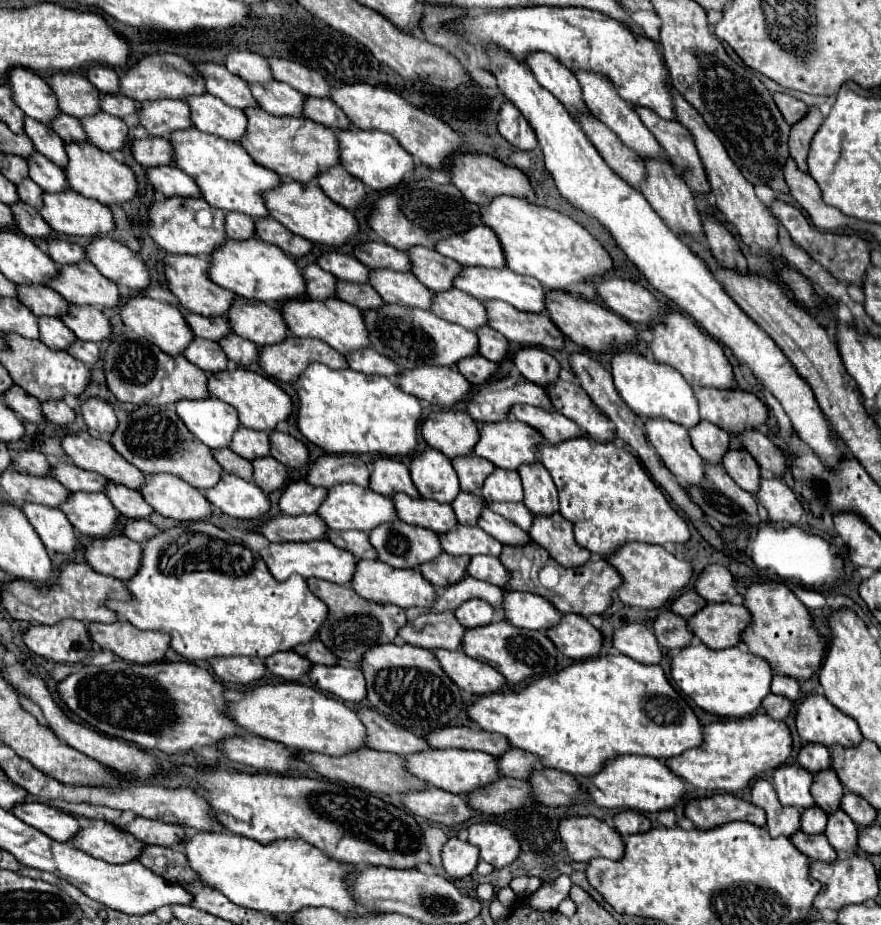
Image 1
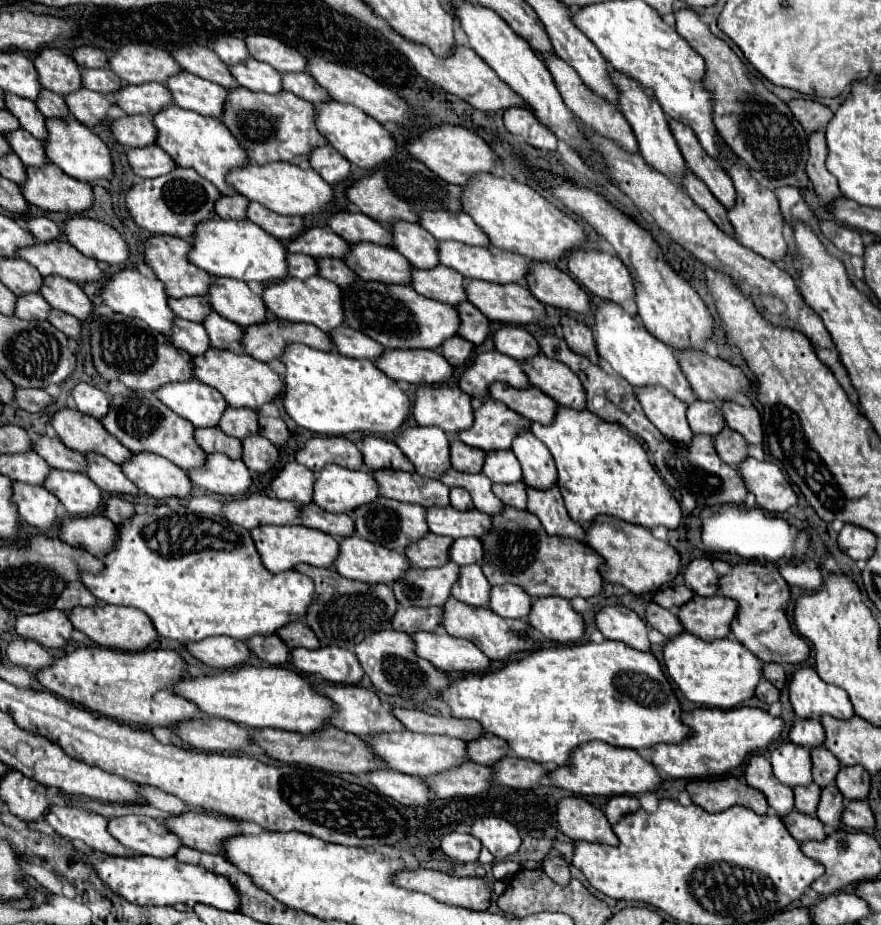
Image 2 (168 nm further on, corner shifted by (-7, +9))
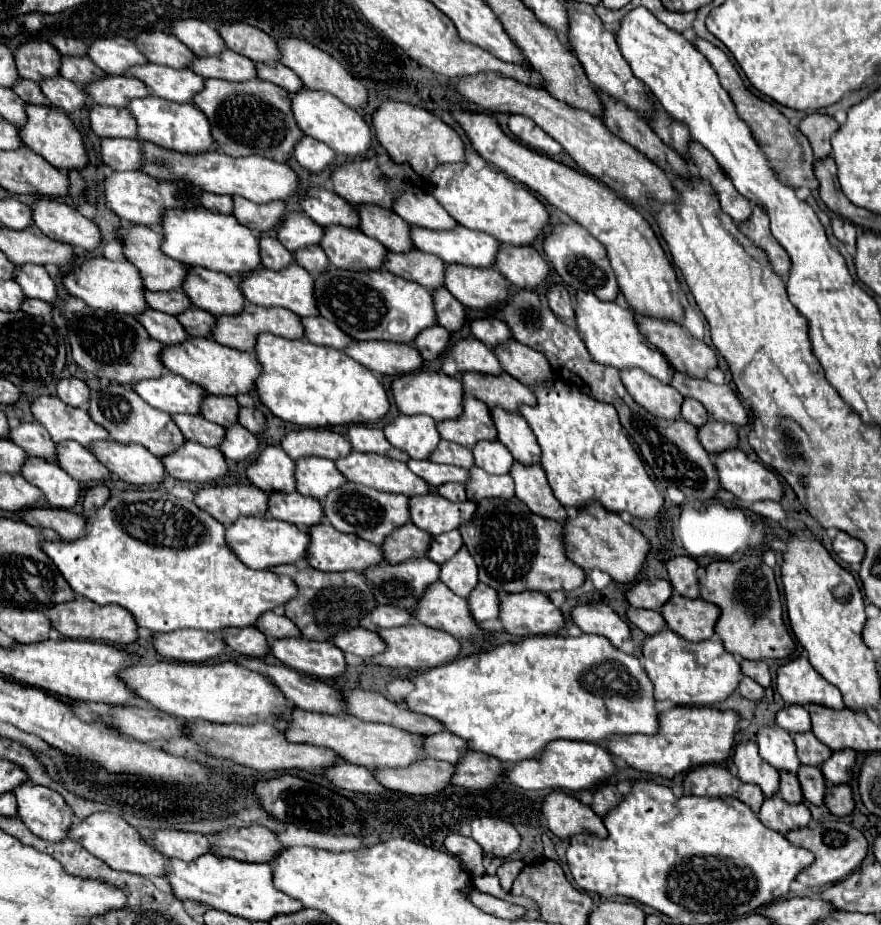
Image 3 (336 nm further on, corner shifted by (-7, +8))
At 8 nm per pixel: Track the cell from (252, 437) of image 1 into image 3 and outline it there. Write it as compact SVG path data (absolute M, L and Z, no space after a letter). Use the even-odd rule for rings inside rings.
M207 396L205 402L203 402L203 406L201 406L201 414L209 422L215 422L215 424L219 424L223 428L239 424L237 422L239 404L231 396Z

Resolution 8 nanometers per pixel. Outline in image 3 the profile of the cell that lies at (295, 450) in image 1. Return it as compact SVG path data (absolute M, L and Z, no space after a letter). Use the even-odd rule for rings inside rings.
M241 408L239 424L243 428L247 428L249 432L253 432L253 434L259 434L259 432L263 432L267 428L267 420L265 420L263 412L257 410L257 408Z

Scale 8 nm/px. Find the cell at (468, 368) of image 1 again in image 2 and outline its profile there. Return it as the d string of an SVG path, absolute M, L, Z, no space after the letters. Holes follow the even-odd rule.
M449 337L445 341L445 345L441 345L441 355L453 365L453 367L461 367L469 361L473 353L473 343L465 341L463 337Z

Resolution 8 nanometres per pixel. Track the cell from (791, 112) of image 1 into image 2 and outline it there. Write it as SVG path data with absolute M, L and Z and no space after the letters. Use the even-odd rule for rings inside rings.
M793 99L789 103L789 109L795 115L795 119L803 125L807 135L815 131L825 131L827 123L833 119L831 109L811 99Z

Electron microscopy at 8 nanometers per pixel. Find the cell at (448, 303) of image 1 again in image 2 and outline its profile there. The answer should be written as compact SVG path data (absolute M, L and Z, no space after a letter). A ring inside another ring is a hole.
M441 263L433 269L413 267L413 273L411 273L411 287L417 293L421 293L429 299L443 301L453 307L461 301L467 301L463 281L465 279L455 269L449 269Z

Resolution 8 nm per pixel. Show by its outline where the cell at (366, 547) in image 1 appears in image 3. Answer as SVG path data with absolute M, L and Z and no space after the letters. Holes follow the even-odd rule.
M297 492L269 494L269 516L295 524L297 528L311 528L323 522L321 504L315 498L307 498Z

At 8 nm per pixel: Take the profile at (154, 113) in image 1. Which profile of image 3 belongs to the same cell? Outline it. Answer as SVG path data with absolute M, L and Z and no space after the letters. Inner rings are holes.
M107 76L103 80L87 84L85 90L93 96L97 104L117 106L117 108L129 106L133 98L149 96L149 88L139 78L131 76Z

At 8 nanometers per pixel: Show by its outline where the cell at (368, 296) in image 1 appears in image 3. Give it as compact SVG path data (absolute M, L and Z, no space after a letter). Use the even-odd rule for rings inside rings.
M309 246L309 248L297 250L293 256L295 256L295 262L313 276L323 274L323 270L329 270L329 258L325 258L325 252L321 250L321 246Z

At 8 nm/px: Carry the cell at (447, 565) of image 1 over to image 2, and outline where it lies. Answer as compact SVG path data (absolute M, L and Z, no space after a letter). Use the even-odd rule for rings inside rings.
M427 533L421 537L421 541L415 541L413 545L407 545L405 557L409 559L411 565L427 569L427 567L437 567L445 565L449 561L449 543L453 543L451 537Z

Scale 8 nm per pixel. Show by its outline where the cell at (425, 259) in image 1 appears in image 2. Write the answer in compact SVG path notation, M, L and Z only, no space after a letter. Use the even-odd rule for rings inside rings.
M397 221L387 227L391 231L391 245L399 251L413 267L431 269L439 265L437 261L437 239L421 229L417 223Z

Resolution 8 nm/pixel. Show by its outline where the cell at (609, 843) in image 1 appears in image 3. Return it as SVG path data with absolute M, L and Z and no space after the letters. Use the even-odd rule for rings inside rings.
M551 792L545 798L543 814L547 818L549 830L559 838L571 838L583 830L599 838L607 836L603 820L589 806L563 792Z

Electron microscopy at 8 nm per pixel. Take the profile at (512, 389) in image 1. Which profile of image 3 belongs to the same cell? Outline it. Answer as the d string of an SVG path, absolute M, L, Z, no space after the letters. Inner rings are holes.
M465 338L447 350L443 372L451 378L459 378L463 372L481 372L495 376L503 370L489 346L485 346L477 338Z

